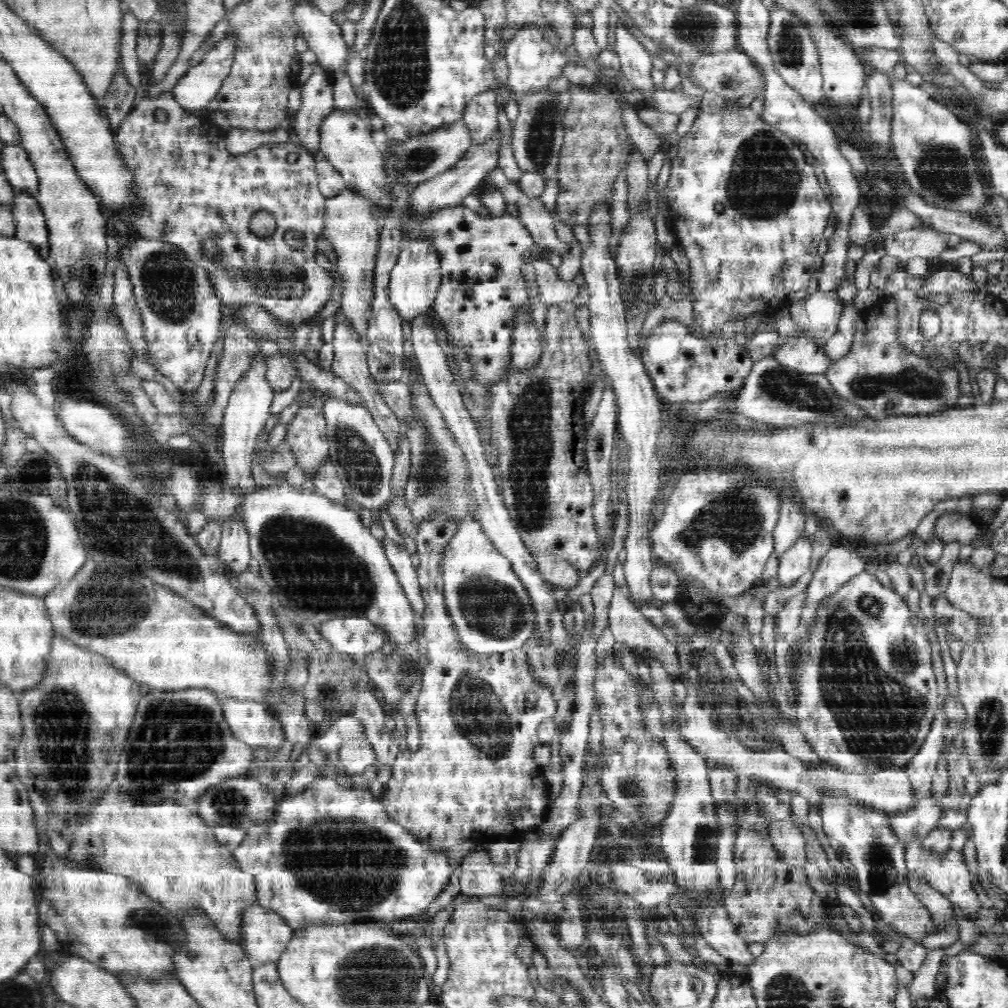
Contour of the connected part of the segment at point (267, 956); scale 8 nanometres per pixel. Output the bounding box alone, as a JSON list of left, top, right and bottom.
[241,904,295,966]

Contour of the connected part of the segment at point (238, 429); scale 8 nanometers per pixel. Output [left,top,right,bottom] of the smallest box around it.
[219,356,274,493]

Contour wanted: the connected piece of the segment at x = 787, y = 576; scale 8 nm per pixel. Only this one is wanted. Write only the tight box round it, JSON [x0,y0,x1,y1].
[778,532,812,588]

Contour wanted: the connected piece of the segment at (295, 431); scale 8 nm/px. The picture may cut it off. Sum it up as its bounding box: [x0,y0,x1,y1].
[284,408,329,490]

